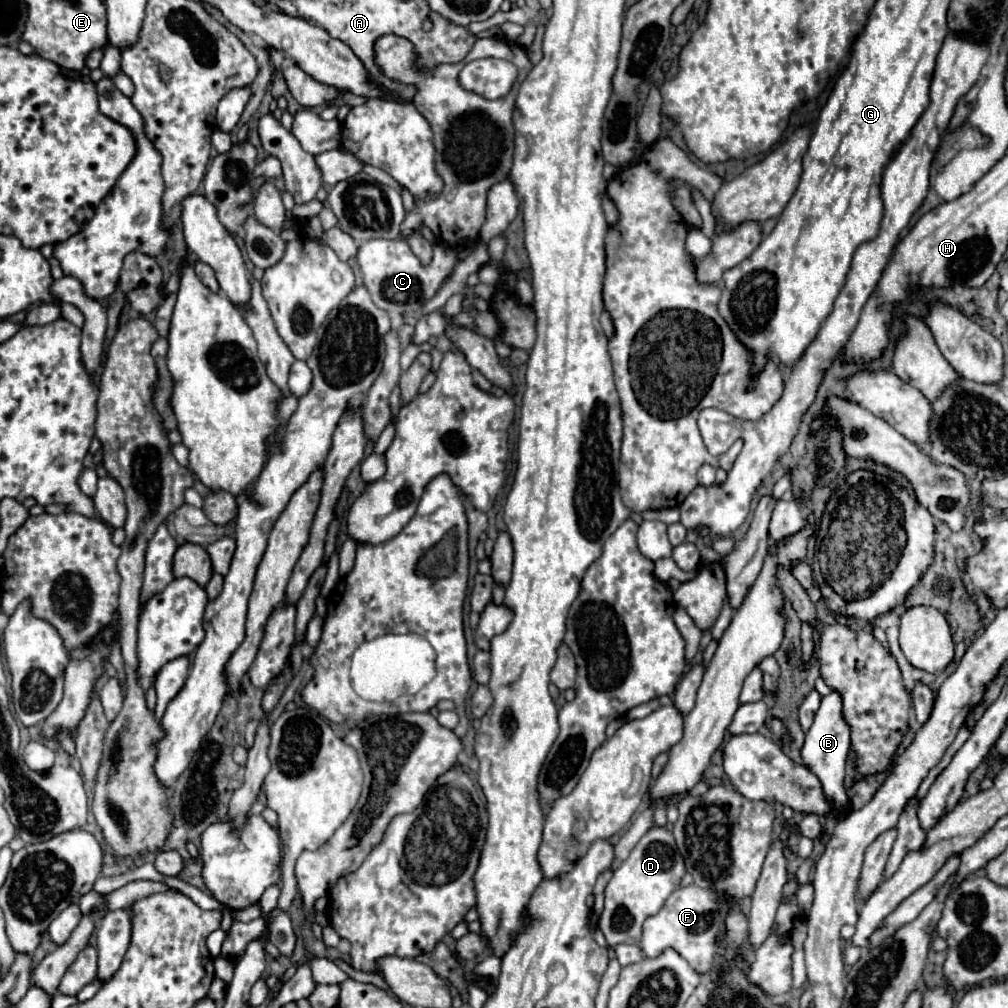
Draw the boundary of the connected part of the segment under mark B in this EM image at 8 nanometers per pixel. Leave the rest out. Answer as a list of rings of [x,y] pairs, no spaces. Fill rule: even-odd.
[[[831,691],[827,697],[823,697],[821,707],[815,713],[815,721],[813,721],[811,729],[807,731],[807,739],[805,739],[805,745],[801,751],[805,765],[819,777],[823,791],[825,791],[825,797],[827,797],[829,805],[833,807],[833,819],[827,819],[825,829],[819,837],[819,841],[823,845],[827,845],[827,841],[831,839],[837,823],[843,819],[841,813],[845,813],[845,807],[849,805],[849,797],[845,793],[845,783],[843,783],[845,761],[847,761],[849,749],[851,749],[851,727],[843,717],[843,697],[839,691]]]

